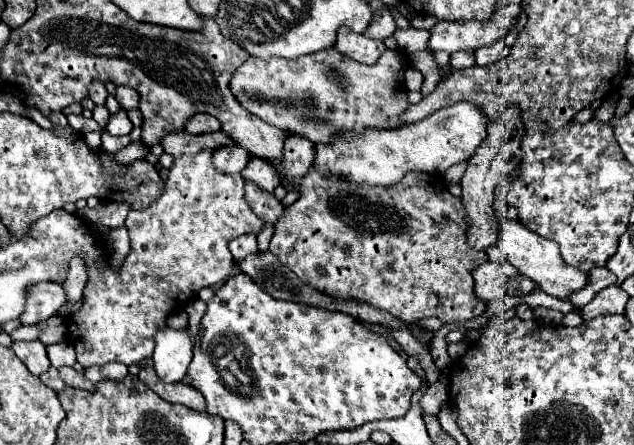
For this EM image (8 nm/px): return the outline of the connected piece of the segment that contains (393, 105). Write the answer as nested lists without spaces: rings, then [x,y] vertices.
[[[334,48],[296,60],[248,58],[232,76],[232,94],[264,122],[298,132],[310,142],[328,142],[334,134],[366,128],[398,128],[398,116],[408,108],[404,72],[408,58],[400,50],[386,50],[376,64],[366,66],[344,58]]]

